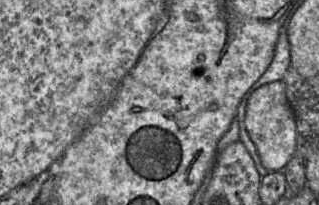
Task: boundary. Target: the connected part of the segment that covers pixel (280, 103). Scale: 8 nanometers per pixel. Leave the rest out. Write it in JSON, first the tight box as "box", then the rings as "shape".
{"box":[245,80,297,173],"shape":[[[282,80],[264,84],[254,90],[247,101],[245,127],[267,173],[282,172],[296,152],[297,131],[293,110]]]}

